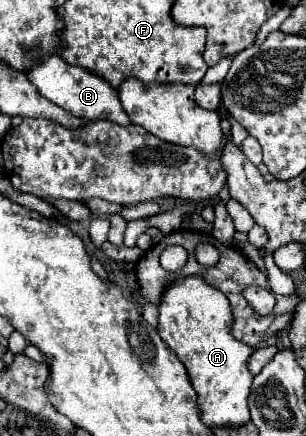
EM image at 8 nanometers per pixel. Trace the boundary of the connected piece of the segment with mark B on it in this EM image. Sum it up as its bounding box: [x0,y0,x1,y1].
[27,55,131,125]

